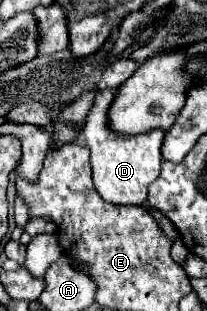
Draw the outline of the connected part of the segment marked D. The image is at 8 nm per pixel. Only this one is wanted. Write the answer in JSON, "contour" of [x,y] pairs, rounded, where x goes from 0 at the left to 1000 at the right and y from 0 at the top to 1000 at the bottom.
{"contour":[[[464,286],[444,350],[415,376],[415,408],[396,421],[415,466],[435,473],[435,524],[454,556],[454,595],[522,653],[560,659],[686,659],[705,646],[715,595],[763,576],[783,537],[783,453],[792,421],[734,415],[676,434],[551,428],[522,389],[522,350],[560,312],[570,286]]]}

